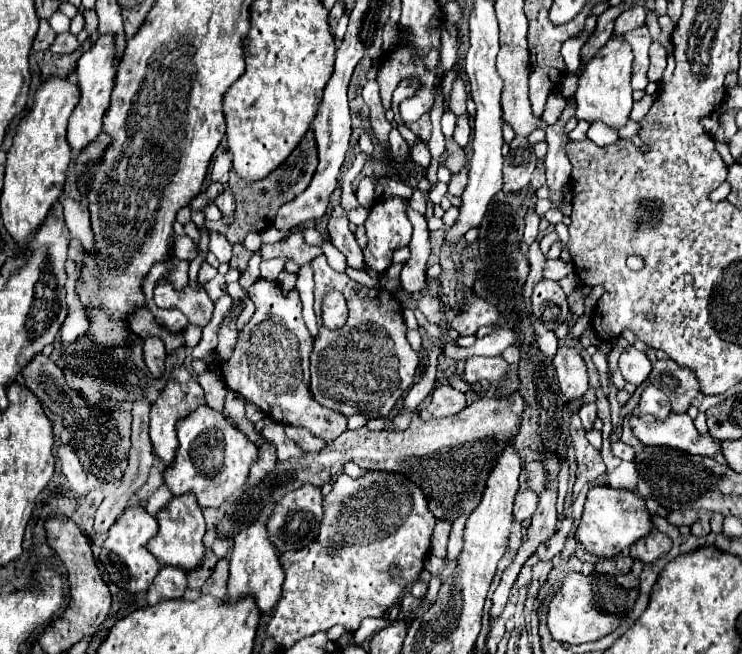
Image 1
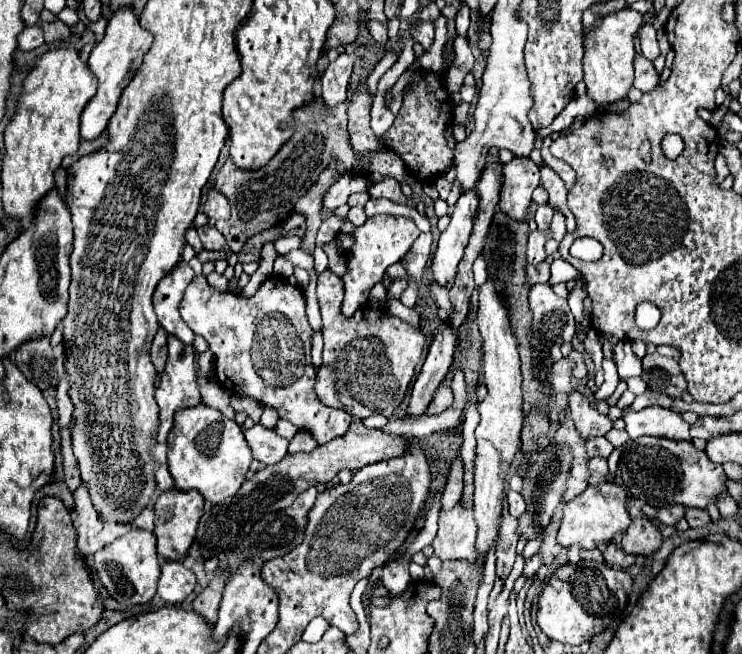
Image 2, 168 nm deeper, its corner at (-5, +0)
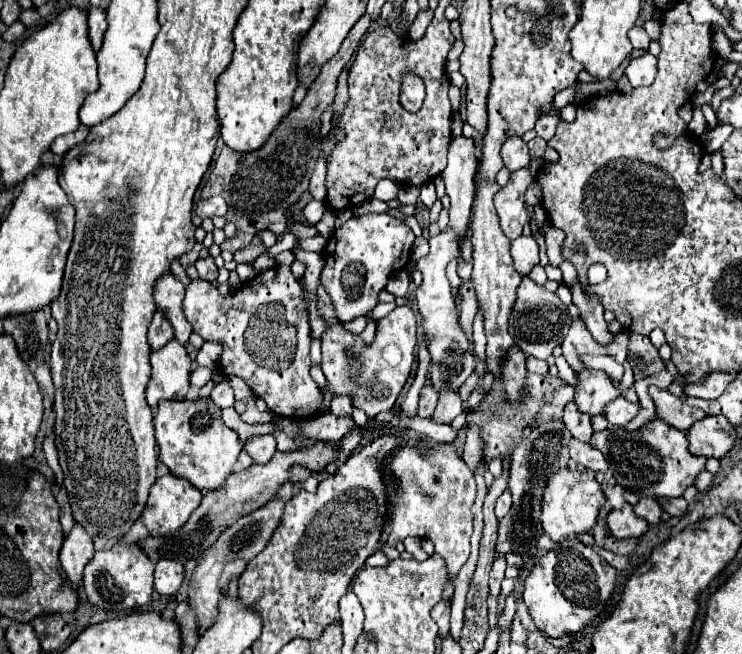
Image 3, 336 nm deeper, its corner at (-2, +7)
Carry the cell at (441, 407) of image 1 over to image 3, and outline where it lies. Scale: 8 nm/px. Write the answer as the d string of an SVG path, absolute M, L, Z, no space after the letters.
M425 385L425 389L421 389L417 415L419 415L419 417L431 417L431 415L433 415L433 411L435 411L437 399L439 399L439 393L437 393L431 385Z

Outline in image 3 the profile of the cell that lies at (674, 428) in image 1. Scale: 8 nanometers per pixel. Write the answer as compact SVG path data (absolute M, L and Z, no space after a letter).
M621 395L617 399L613 399L613 401L609 401L609 405L603 407L603 415L607 417L609 425L619 425L619 427L627 425L637 413L639 413L639 405L629 403Z

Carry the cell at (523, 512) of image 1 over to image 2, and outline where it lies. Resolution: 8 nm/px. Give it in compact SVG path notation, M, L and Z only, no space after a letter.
M508 490L506 494L506 502L508 502L508 510L512 516L520 518L524 514L524 496L520 496L520 492L512 492Z

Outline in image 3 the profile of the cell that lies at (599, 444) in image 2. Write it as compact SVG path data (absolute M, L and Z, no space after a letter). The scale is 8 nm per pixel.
M571 439L569 447L571 447L569 453L571 453L573 465L583 465L591 471L607 471L607 463L605 463L603 453L593 449L589 443L581 443L577 439Z

